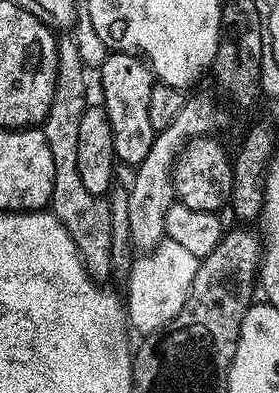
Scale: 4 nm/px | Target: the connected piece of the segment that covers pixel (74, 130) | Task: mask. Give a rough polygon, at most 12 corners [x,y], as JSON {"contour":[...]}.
{"contour":[[57,40],[55,97],[43,130],[51,210],[92,279],[108,280],[108,198],[79,181],[87,68]]}

